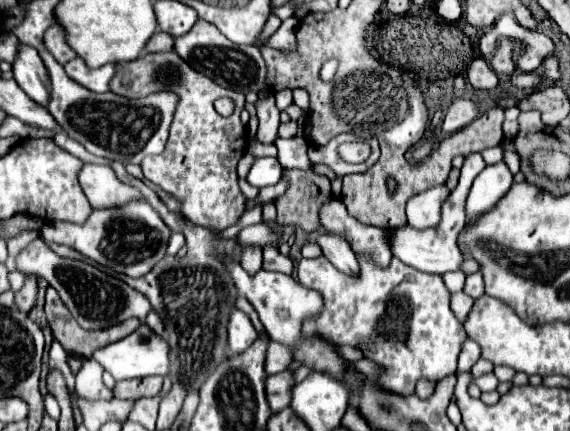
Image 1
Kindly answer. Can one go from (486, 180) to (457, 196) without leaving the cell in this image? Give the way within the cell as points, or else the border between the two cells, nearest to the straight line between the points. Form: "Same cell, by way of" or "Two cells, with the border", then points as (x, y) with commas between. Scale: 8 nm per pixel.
Two cells, with the border (468, 228), (466, 224), (465, 201), (476, 176), (487, 165)

